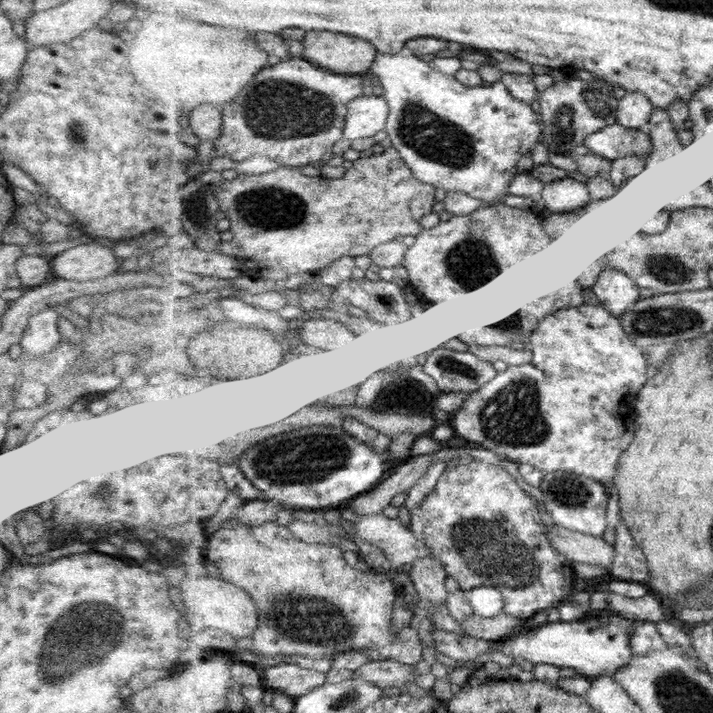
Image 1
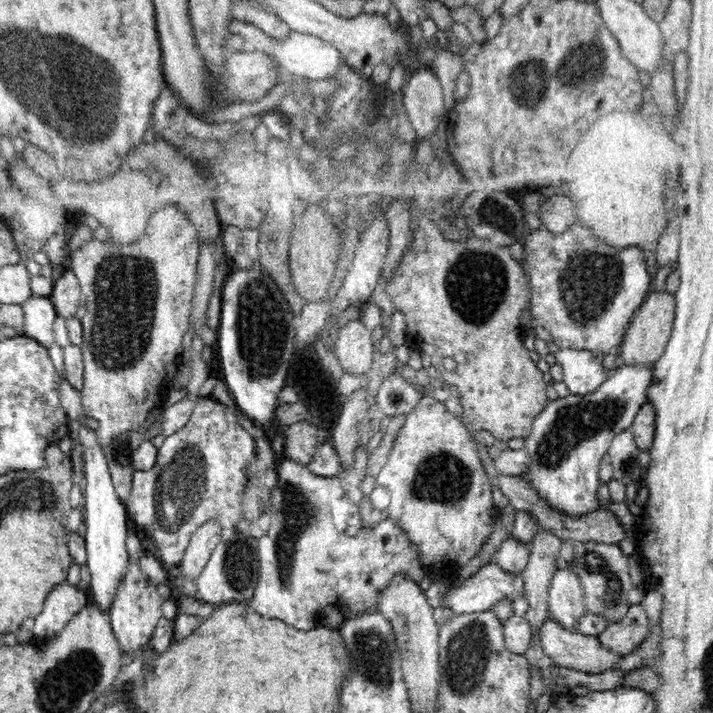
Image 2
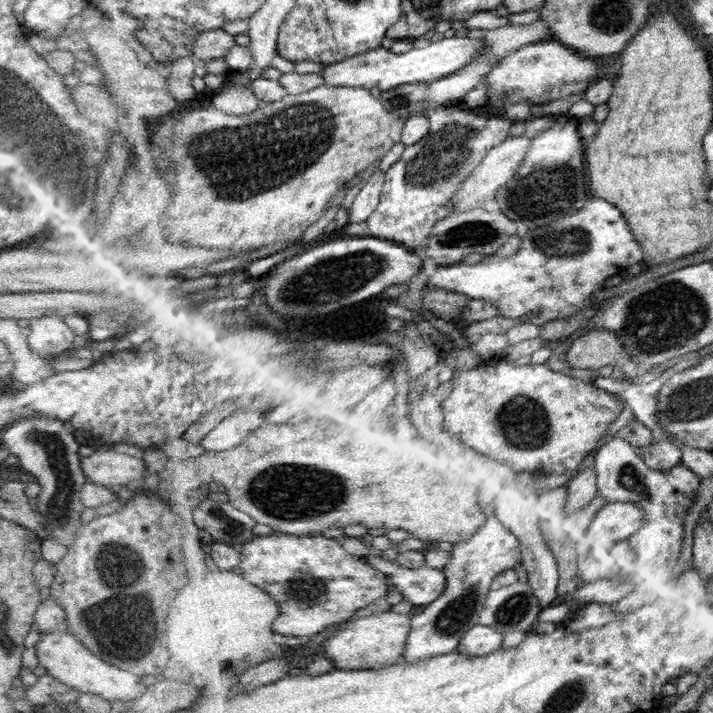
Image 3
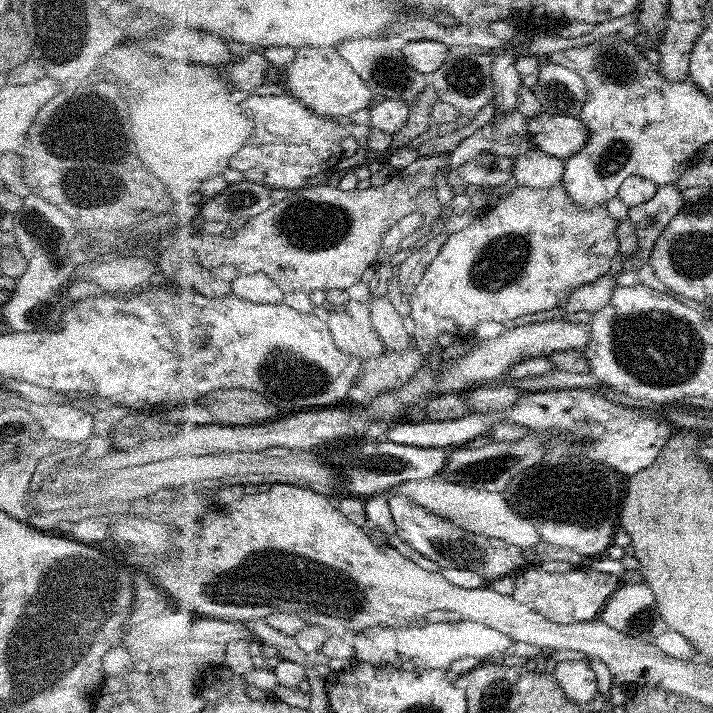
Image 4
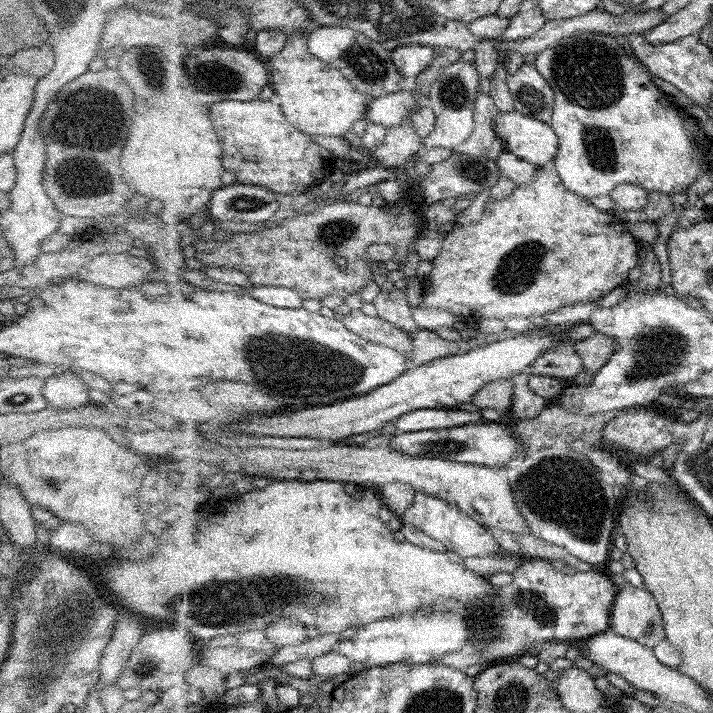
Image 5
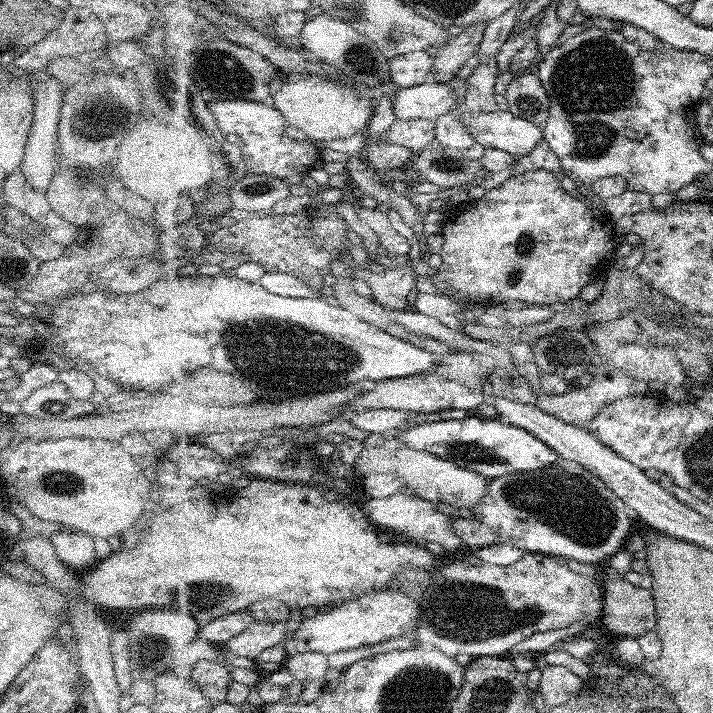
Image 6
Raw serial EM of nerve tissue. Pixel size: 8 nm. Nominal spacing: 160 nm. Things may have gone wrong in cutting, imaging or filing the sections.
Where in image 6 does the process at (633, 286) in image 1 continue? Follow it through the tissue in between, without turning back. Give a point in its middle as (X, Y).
(615, 110)

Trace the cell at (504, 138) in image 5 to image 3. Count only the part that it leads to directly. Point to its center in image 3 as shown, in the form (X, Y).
(614, 520)

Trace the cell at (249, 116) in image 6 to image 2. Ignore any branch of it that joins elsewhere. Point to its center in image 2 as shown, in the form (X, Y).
(585, 297)

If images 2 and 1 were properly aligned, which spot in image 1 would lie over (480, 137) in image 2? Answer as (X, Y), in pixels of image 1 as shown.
(128, 206)

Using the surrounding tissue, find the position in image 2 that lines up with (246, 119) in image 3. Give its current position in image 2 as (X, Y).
(88, 298)

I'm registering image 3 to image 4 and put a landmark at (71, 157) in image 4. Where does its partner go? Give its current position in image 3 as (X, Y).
(110, 597)

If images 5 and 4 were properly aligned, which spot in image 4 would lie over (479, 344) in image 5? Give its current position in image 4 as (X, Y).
(460, 348)

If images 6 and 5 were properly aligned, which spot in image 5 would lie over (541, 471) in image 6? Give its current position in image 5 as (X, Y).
(540, 469)

